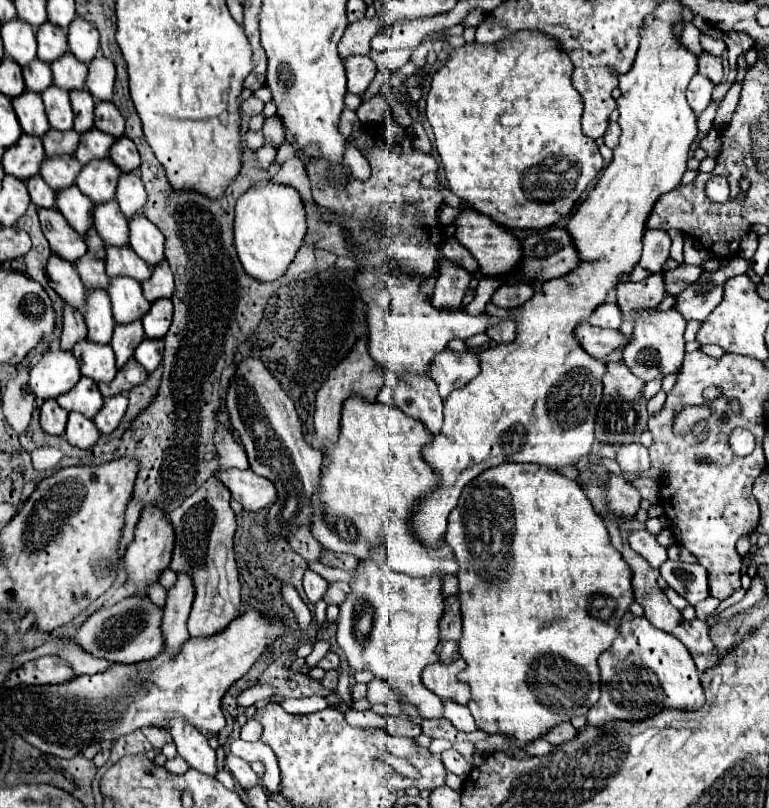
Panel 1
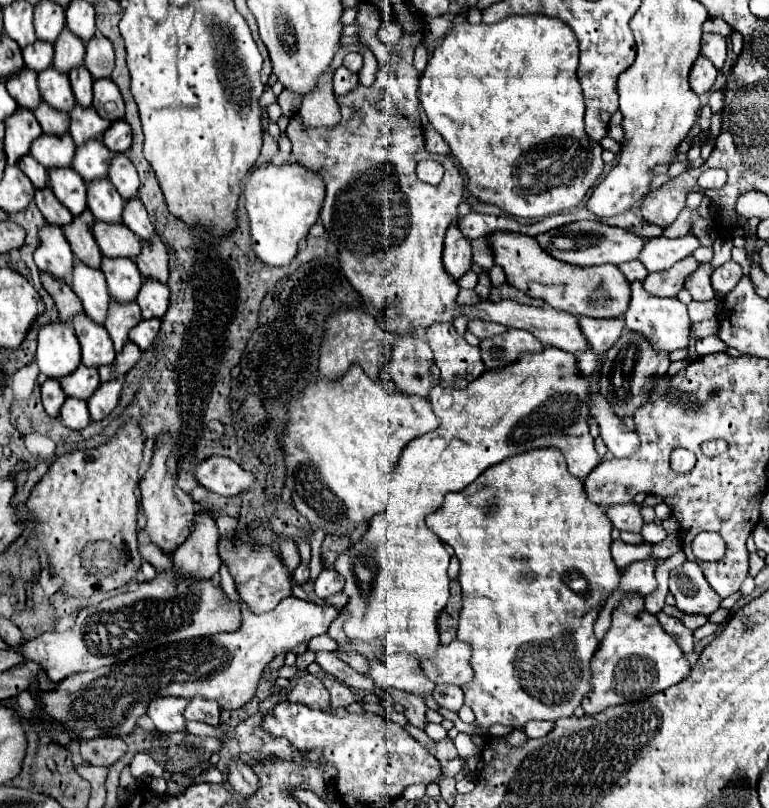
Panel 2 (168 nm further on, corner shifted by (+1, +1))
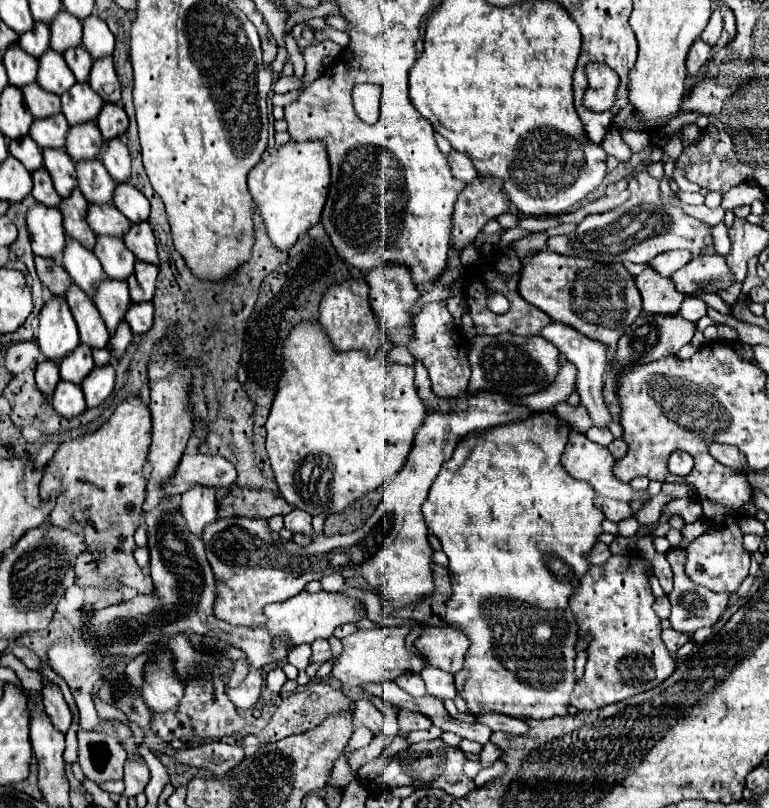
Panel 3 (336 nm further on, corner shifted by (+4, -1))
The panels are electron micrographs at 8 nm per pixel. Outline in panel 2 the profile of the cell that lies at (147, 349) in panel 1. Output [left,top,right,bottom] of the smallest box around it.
[130,319,160,351]

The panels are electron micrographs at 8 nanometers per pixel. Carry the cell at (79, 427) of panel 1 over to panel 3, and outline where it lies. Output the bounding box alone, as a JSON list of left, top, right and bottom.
[51,381,87,419]

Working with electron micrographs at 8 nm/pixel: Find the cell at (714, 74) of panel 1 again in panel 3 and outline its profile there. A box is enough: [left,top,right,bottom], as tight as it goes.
[701,9,723,47]

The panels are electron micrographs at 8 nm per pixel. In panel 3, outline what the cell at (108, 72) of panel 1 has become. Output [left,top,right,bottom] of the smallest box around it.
[81,15,115,61]

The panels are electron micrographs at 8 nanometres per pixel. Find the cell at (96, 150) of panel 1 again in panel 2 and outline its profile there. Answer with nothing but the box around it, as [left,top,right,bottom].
[70,103,110,145]

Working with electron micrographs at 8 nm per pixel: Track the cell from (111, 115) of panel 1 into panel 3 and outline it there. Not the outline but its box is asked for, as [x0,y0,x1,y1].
[89,57,121,103]

